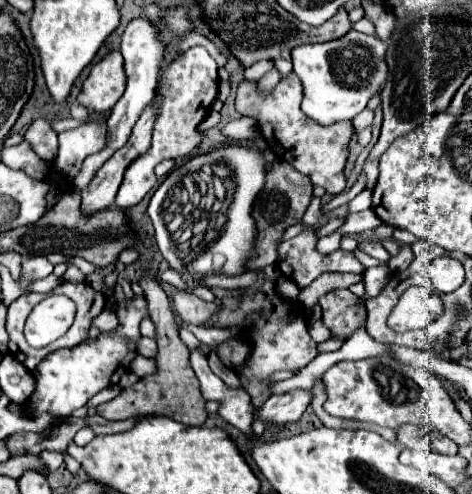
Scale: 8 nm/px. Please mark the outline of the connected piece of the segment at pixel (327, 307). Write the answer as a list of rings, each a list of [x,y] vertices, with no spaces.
[[[336,289],[320,299],[324,311],[322,321],[334,337],[348,339],[352,333],[366,325],[366,309],[350,289]]]

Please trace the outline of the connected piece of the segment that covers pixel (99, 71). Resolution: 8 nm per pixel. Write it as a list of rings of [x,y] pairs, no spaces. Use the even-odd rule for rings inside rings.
[[[110,51],[100,63],[96,63],[82,85],[78,103],[90,111],[104,113],[114,107],[126,87],[126,75],[122,69],[120,51]]]

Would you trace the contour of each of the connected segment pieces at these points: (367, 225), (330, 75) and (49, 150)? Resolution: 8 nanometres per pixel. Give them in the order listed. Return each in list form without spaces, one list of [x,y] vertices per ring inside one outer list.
[[[366,209],[366,211],[360,211],[360,213],[350,213],[348,215],[348,221],[336,231],[336,235],[346,235],[346,233],[360,233],[360,231],[366,231],[366,229],[374,229],[382,225],[382,221],[372,213],[372,209]]]
[[[348,31],[344,37],[328,43],[294,47],[292,65],[304,89],[302,111],[310,119],[320,125],[352,121],[386,81],[386,43],[376,35]]]
[[[36,119],[26,135],[24,135],[26,143],[30,141],[30,147],[34,149],[34,153],[44,159],[44,161],[50,161],[56,157],[56,149],[58,149],[58,139],[56,139],[56,133],[50,129],[50,121],[46,119]]]

